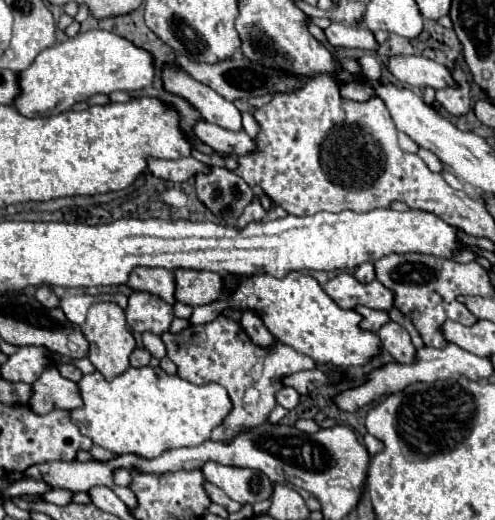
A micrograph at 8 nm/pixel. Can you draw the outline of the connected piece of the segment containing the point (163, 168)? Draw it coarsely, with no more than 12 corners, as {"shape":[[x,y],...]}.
{"shape":[[193,156],[149,160],[149,172],[171,182],[185,182],[211,168]]}

